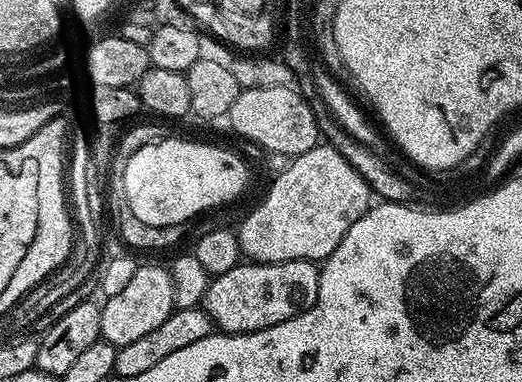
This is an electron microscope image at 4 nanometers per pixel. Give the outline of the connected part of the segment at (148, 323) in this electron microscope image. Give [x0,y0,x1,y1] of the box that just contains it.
[100,265,174,347]

